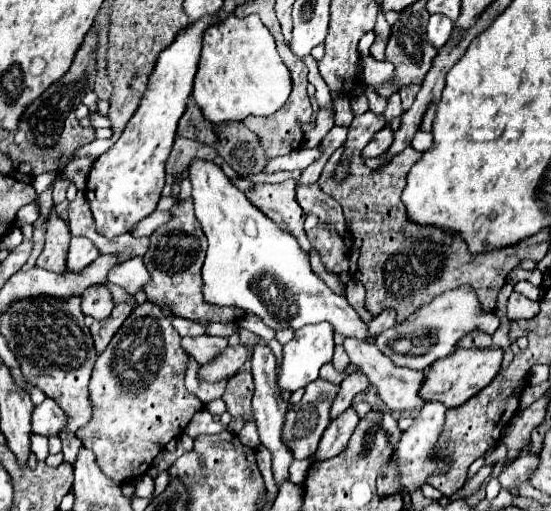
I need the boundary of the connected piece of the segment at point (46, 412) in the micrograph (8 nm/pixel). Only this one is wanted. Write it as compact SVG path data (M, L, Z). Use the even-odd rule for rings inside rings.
M46 398L32 412L32 434L54 436L54 434L58 434L66 426L66 422L68 422L68 418L60 410L60 406L54 400Z

